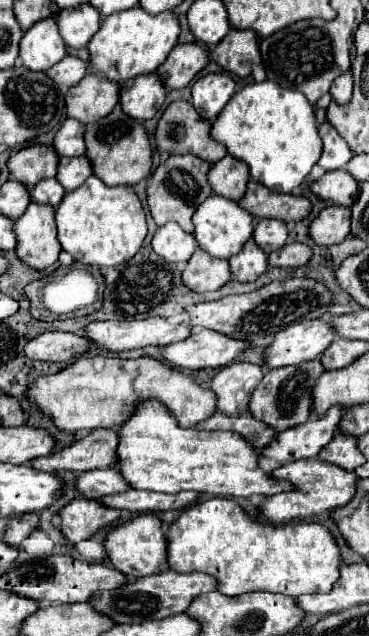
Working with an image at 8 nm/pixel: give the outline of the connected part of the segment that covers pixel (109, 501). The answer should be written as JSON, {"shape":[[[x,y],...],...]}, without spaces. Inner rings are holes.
{"shape":[[[126,490],[118,494],[108,494],[98,502],[114,510],[130,510],[136,514],[142,512],[160,512],[160,510],[184,510],[198,498],[198,492],[144,492],[144,490]]]}

